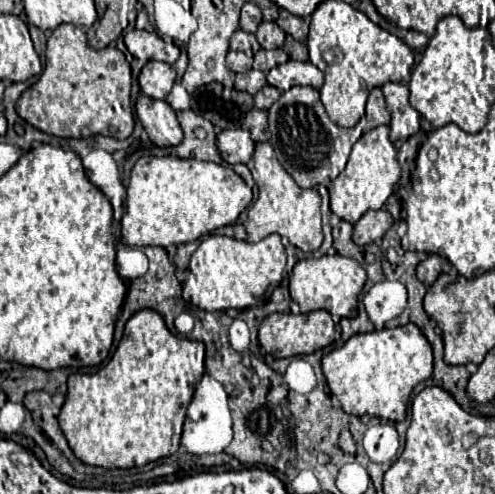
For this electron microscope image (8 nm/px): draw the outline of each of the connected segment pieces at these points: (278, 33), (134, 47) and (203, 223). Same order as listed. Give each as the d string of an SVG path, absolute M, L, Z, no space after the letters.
M261 22L257 32L255 32L259 44L265 50L273 50L273 48L281 48L283 40L285 40L285 32L275 24L275 22Z
M133 29L124 36L128 51L138 60L163 60L173 64L180 56L180 49L173 42L165 42L156 32Z
M173 156L139 158L131 170L126 191L126 210L121 218L123 226L121 242L127 246L163 246L163 248L171 244L193 242L217 228L235 224L237 216L251 204L253 198L251 188L229 166L221 166L215 162L201 162L201 160L181 160Z

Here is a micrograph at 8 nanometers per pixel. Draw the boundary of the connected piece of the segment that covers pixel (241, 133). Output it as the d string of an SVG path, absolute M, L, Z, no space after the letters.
M231 128L231 130L223 130L217 136L217 148L219 148L219 154L225 162L247 164L253 156L255 142L251 140L251 136L245 128Z

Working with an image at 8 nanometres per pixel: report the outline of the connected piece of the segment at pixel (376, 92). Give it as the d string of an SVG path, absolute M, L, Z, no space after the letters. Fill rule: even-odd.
M293 86L283 92L281 98L269 108L269 130L271 130L271 146L275 150L281 166L291 174L291 178L301 188L315 188L323 180L335 180L349 158L353 144L363 134L365 128L375 128L391 122L391 114L385 108L381 88L373 88L367 98L367 114L355 128L339 128L333 124L319 100L319 90L313 86Z

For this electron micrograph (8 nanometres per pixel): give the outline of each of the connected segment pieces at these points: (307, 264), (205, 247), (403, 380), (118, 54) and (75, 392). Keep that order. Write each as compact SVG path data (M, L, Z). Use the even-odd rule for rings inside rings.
M325 254L321 258L303 258L295 264L289 280L289 292L291 292L291 298L299 304L303 314L313 310L327 310L333 316L355 318L357 300L365 280L367 280L365 270L353 258L345 258L339 254L333 254L333 256Z
M271 234L261 242L245 242L229 236L207 236L191 256L185 271L182 298L201 310L243 310L263 304L275 286L282 281L287 256L279 234Z
M415 324L383 328L351 336L341 348L323 356L323 374L341 408L353 416L377 416L391 422L405 420L411 390L433 372L433 354L427 338Z
M61 24L53 30L53 34L47 40L43 74L17 100L17 114L31 126L59 138L89 138L95 134L103 134L113 136L117 140L125 140L133 132L129 90L131 90L131 66L121 50L117 50L115 46L93 50L87 44L83 28L75 24Z
M155 310L135 312L127 324L123 338L107 366L93 374L71 374L65 404L61 406L59 424L75 456L101 468L133 468L145 466L177 452L181 426L187 404L205 372L205 345L197 340L179 338L169 332L165 320Z

